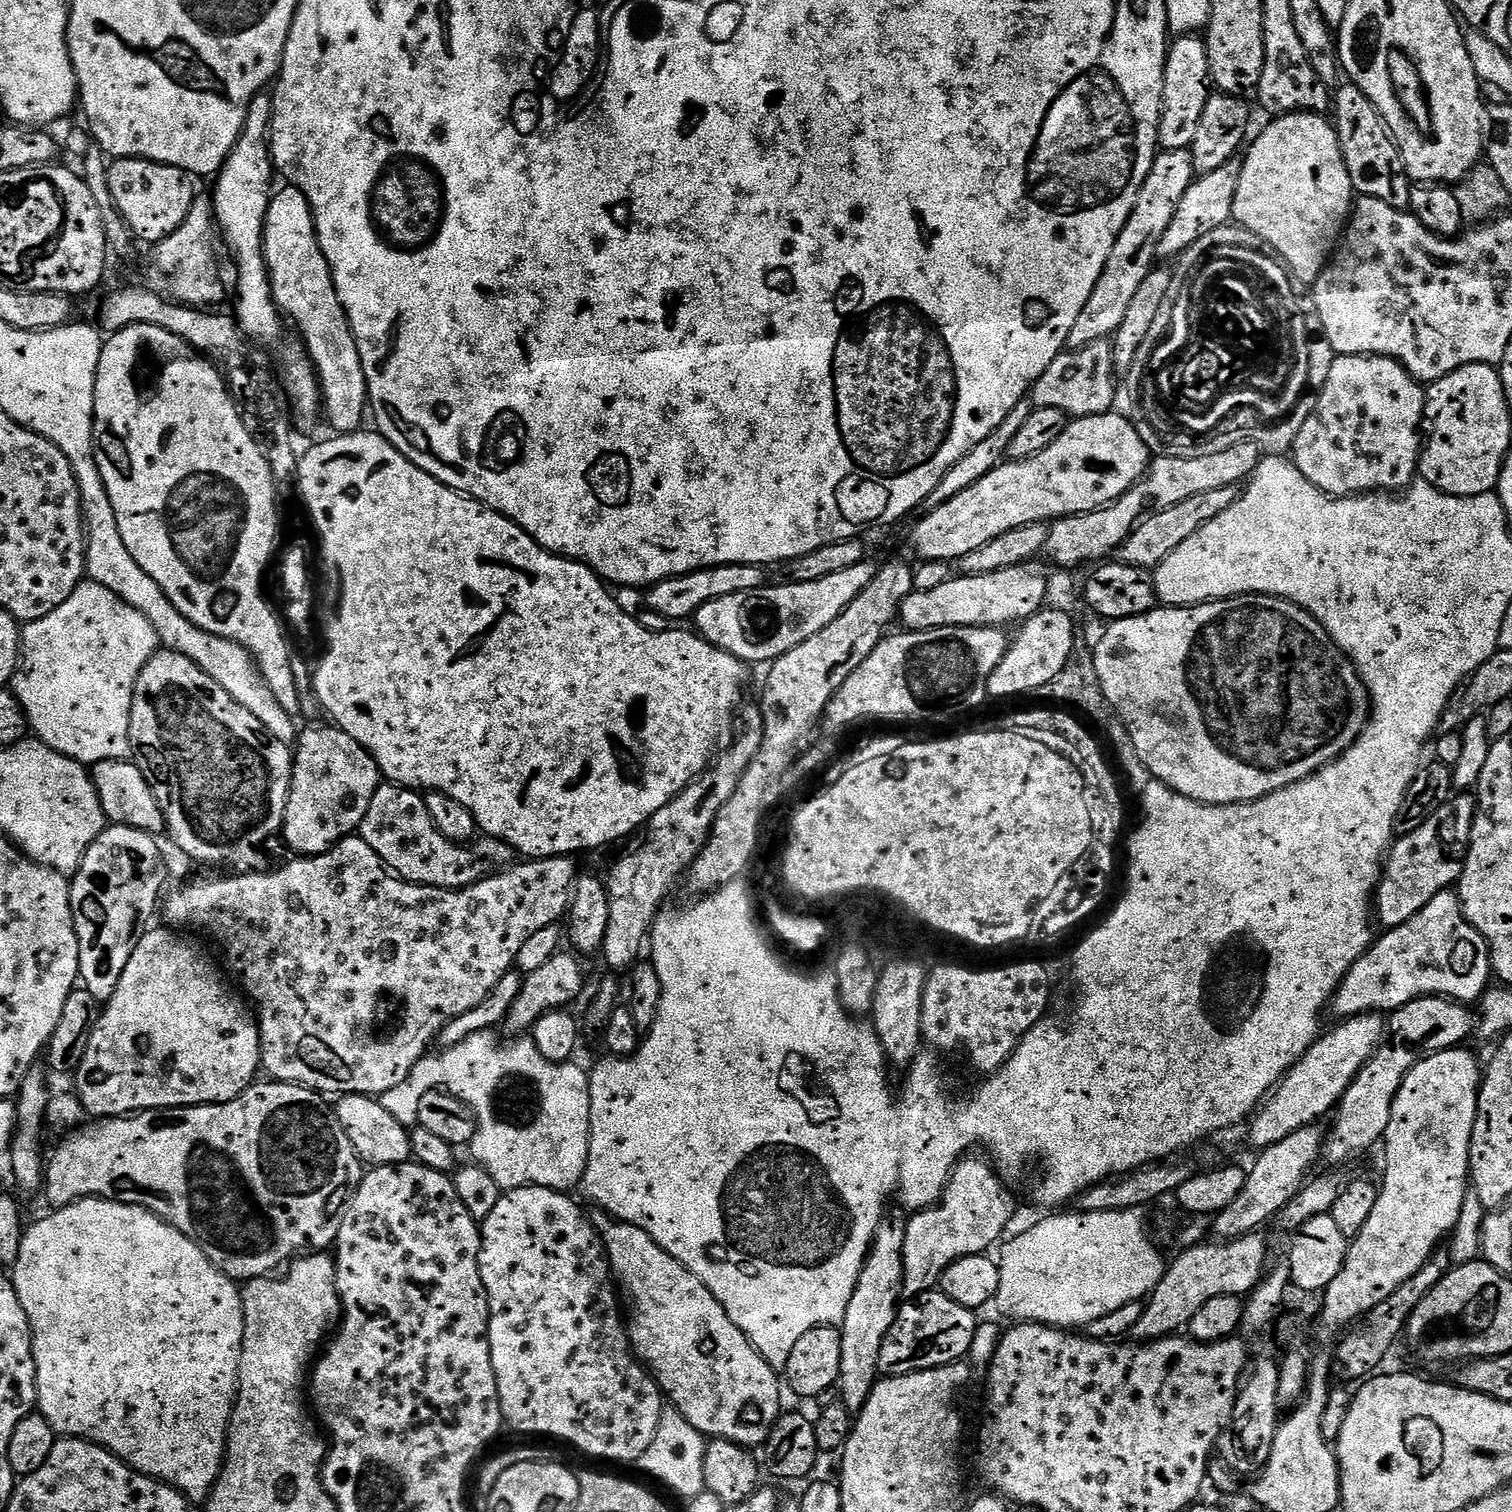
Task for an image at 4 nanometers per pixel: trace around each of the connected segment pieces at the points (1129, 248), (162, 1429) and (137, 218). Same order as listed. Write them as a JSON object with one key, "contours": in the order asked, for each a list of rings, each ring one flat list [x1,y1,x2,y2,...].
{"contours":[[[1189,149,1161,151,1157,155,1150,166,1146,182,1142,182,1134,210,1126,226,1122,226,1114,242,1114,250,1110,250,1110,258,1106,258,1104,272,1094,286,1094,294,1090,294,1090,302,1082,306,1082,314,1078,314,1074,330,1070,330,1067,343,1069,349,1085,348,1095,340,1115,337,1116,331,1122,326,1122,318,1126,318,1126,309,1138,291,1138,286,1142,286,1146,274,1150,274,1157,263,1158,242,1162,242,1162,234,1166,234,1166,226,1170,226,1170,218,1174,218,1178,202,1182,202,1182,194,1186,194,1195,176]],[[87,1196,85,1200,74,1202,65,1208,58,1208,49,1211,49,1216,41,1218,37,1224,29,1223,24,1230,22,1238,22,1250,18,1250,18,1262,11,1265,10,1275,12,1285,16,1287,18,1302,22,1302,22,1310,26,1310,26,1318,32,1327,32,1349,34,1350,34,1362,36,1363,36,1398,38,1401,39,1415,44,1416,50,1422,50,1426,56,1433,64,1438,79,1438,81,1440,91,1440,93,1444,100,1444,103,1448,113,1452,119,1460,131,1466,135,1472,141,1472,144,1476,153,1476,161,1484,171,1484,188,1497,189,1501,207,1501,212,1487,220,1476,220,1470,224,1466,224,1454,228,1446,228,1423,232,1421,232,1406,236,1402,236,1390,240,1378,240,1355,242,1354,242,1342,244,1341,244,1311,242,1310,241,1289,237,1281,232,1280,215,1268,202,1254,202,1250,196,1245,195,1239,184,1236,176,1228,171,1228,164,1220,159,1220,152,1212,146,1211,138,1204,119,1204,116,1200,102,1200,98,1196]],[[113,159,108,165,110,194,114,206,125,220,126,226,137,241,145,240,149,246,161,244,174,230,186,222,186,214,198,199,192,183,193,177,180,168,159,164,153,160]]]}

